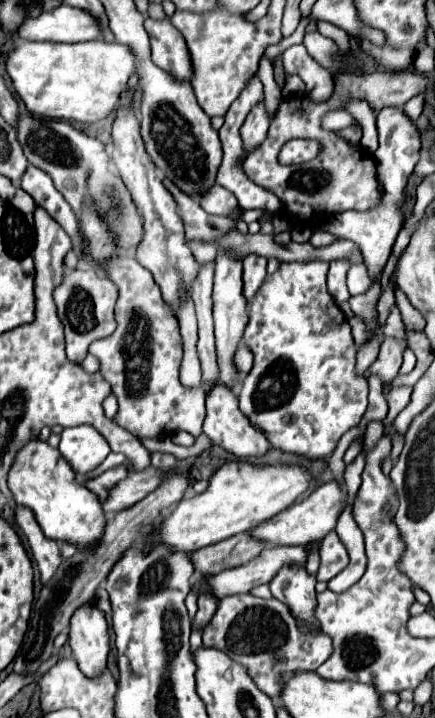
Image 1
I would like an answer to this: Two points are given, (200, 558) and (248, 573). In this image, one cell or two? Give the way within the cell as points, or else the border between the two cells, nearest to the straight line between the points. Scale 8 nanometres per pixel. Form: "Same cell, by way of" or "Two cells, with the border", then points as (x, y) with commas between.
Two cells, with the border (206, 577), (224, 572), (229, 568), (243, 566), (243, 564), (247, 564), (247, 562), (259, 556), (269, 546)

